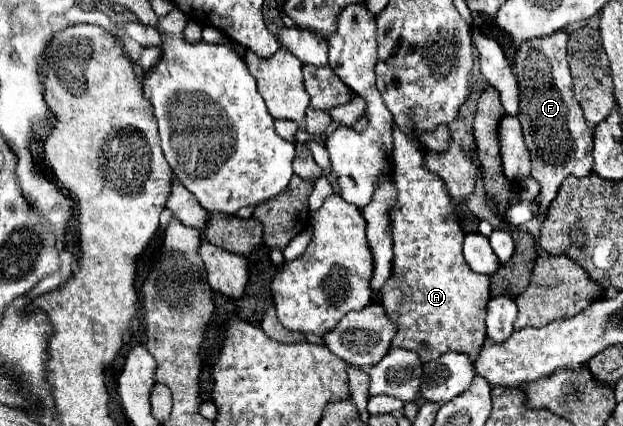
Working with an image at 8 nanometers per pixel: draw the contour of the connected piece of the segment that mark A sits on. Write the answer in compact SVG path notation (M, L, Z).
M392 125L394 137L394 181L398 187L398 199L390 213L392 217L392 237L394 237L394 261L392 261L392 277L380 289L382 305L386 311L396 319L398 333L392 341L392 347L412 349L420 355L422 361L438 359L446 351L460 351L466 353L472 361L476 359L484 339L484 313L486 303L490 299L490 281L486 275L474 273L462 255L462 241L464 233L456 221L452 199L444 187L444 181L434 173L428 173L422 167L422 149L420 141L400 133Z

